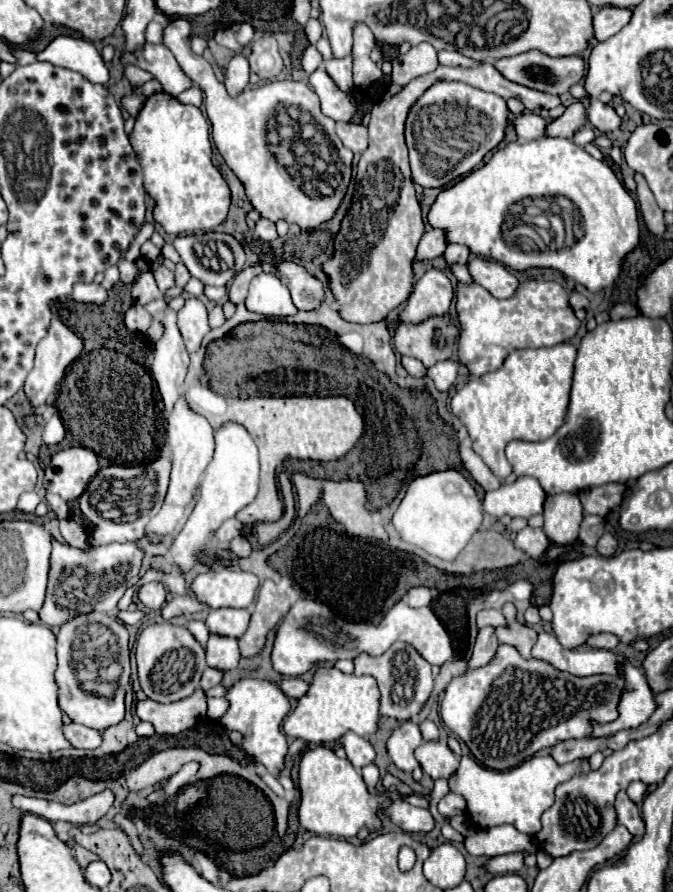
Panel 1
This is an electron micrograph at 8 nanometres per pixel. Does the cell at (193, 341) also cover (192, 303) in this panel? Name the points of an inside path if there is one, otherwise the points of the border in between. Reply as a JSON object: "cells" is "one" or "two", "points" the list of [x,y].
{"cells":"one","points":[[192,334]]}

